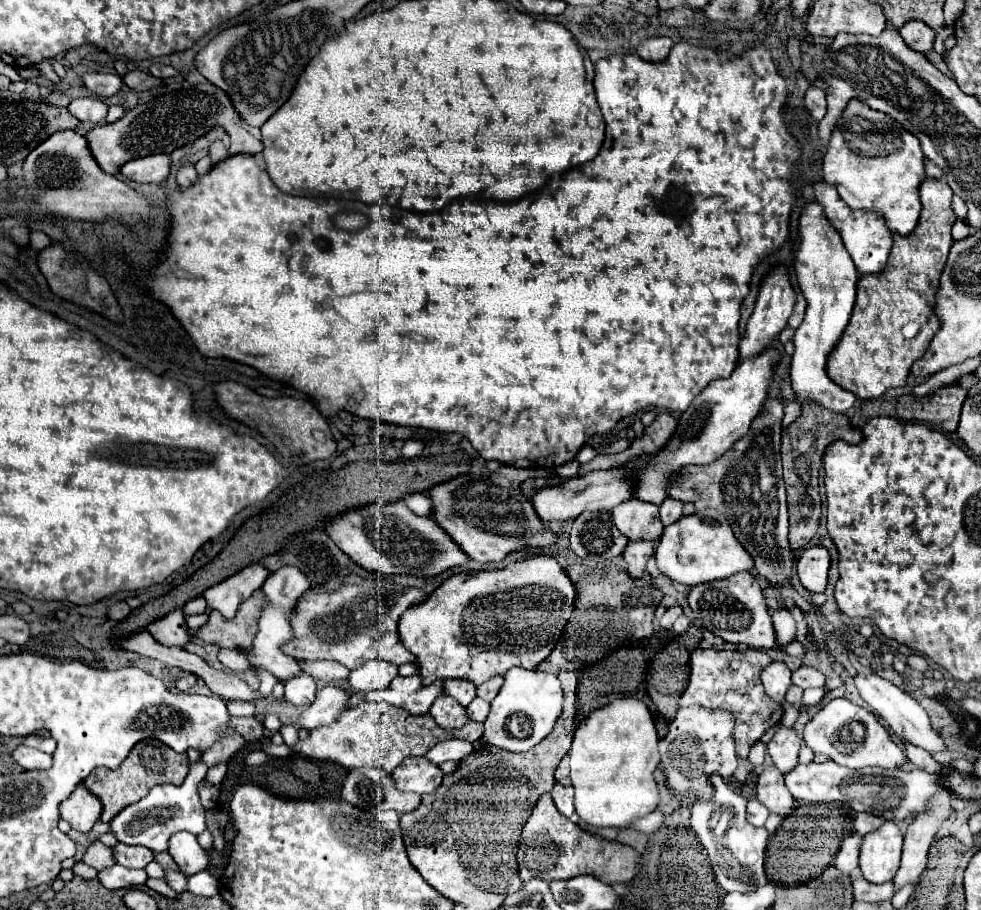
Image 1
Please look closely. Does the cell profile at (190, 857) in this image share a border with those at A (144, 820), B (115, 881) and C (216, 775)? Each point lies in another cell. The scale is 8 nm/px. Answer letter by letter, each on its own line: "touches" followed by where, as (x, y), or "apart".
A: touches (178, 832)
B: apart
C: apart

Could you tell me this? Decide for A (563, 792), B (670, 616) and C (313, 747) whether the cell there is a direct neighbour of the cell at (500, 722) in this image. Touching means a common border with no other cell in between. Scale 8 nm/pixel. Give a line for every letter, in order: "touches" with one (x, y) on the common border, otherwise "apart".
A: apart
B: apart
C: touches (484, 729)

